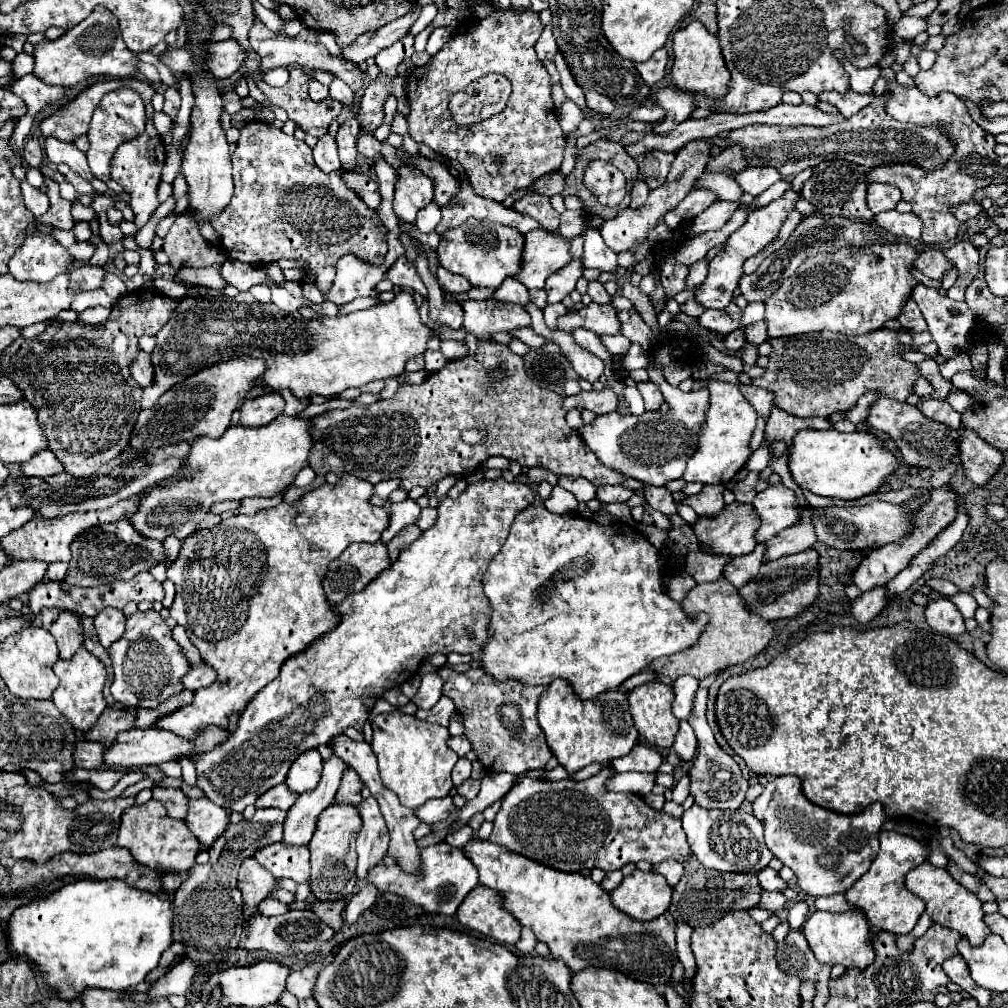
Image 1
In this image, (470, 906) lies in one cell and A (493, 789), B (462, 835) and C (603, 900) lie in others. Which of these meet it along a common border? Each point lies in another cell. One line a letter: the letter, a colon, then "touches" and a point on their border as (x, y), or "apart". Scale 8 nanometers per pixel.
A: apart
B: apart
C: touches (501, 903)

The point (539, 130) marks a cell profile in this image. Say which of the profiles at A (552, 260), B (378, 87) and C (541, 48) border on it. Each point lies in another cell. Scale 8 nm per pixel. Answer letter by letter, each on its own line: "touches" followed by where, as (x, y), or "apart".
A: apart
B: touches (406, 87)
C: touches (534, 47)

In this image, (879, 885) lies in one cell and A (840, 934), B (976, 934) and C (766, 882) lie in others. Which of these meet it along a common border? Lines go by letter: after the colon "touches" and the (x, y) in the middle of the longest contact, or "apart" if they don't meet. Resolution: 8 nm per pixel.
A: touches (863, 914)
B: touches (910, 890)
C: apart

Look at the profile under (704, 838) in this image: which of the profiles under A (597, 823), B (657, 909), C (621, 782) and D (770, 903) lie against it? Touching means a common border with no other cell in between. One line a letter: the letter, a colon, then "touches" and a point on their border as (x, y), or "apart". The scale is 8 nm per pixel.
A: touches (686, 836)
B: apart
C: apart
D: apart

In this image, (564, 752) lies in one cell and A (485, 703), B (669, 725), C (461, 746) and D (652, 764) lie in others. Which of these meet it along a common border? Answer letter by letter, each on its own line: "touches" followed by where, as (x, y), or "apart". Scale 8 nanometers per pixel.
A: touches (540, 725)
B: touches (631, 715)
C: apart
D: touches (627, 754)

